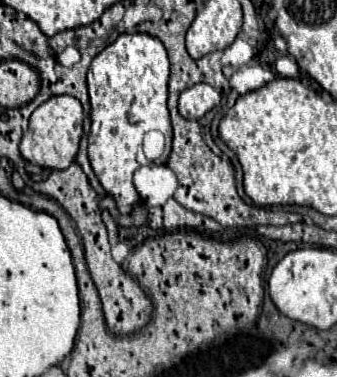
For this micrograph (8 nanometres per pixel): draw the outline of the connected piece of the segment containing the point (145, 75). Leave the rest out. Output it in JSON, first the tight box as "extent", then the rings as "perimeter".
{"extent":[87,33,173,213],"perimeter":[[[123,33],[107,45],[93,61],[87,73],[91,97],[91,131],[89,131],[89,161],[103,185],[115,199],[121,213],[141,207],[137,191],[133,191],[133,171],[145,165],[141,139],[147,131],[159,129],[165,135],[165,153],[159,163],[167,163],[173,149],[173,127],[167,109],[169,59],[163,43],[147,33]]]}

